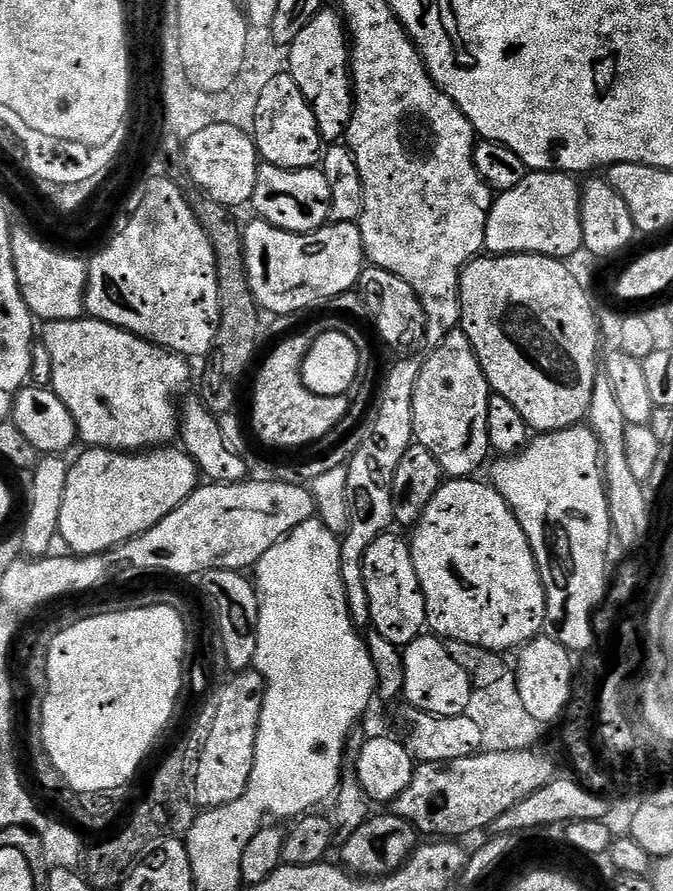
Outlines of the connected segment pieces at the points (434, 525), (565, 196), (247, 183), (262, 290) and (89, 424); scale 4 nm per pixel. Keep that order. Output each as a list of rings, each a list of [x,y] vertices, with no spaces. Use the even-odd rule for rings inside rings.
[[[448,478],[440,485],[438,494],[430,498],[422,518],[411,529],[410,543],[412,546],[412,557],[414,558],[414,570],[418,570],[418,582],[422,586],[422,594],[426,598],[426,614],[428,615],[428,628],[435,635],[445,641],[457,640],[458,642],[470,642],[470,646],[482,646],[486,650],[494,650],[501,654],[508,654],[508,651],[519,650],[532,643],[537,636],[545,631],[548,620],[548,607],[546,606],[546,594],[544,583],[540,577],[540,571],[536,565],[534,554],[530,550],[530,542],[518,522],[518,518],[510,510],[510,506],[493,488],[491,483],[479,484],[476,478]]]
[[[535,170],[529,171],[526,178],[522,178],[522,182],[518,182],[518,186],[514,186],[514,190],[506,190],[505,192],[499,193],[493,199],[492,208],[489,210],[489,218],[486,222],[486,238],[484,239],[484,247],[487,249],[491,255],[494,256],[514,256],[517,252],[533,252],[536,256],[554,256],[557,258],[569,258],[576,251],[584,248],[583,242],[583,222],[580,217],[581,208],[581,185],[577,182],[577,177],[575,175],[569,174],[567,172],[557,172],[555,170],[549,170],[546,172],[537,172]]]
[[[211,124],[183,141],[183,162],[186,176],[212,200],[231,210],[239,204],[247,205],[258,182],[258,170],[262,163],[256,151],[256,141],[238,126]]]
[[[259,218],[253,224],[244,224],[242,228],[244,242],[245,270],[248,273],[250,290],[253,298],[265,313],[273,312],[276,316],[288,316],[291,312],[304,312],[323,300],[335,301],[344,292],[351,292],[359,285],[360,276],[366,267],[364,243],[359,223],[333,224],[313,232],[287,232],[275,228]]]
[[[81,318],[79,320],[50,320],[43,325],[44,336],[42,342],[46,350],[50,350],[50,362],[52,363],[52,383],[50,385],[56,397],[59,398],[70,410],[70,414],[76,423],[76,434],[81,441],[85,440],[88,448],[109,448],[112,452],[143,452],[154,448],[162,448],[171,445],[177,439],[180,430],[180,417],[178,415],[178,404],[172,399],[183,390],[191,378],[192,372],[188,369],[189,361],[183,356],[167,352],[164,348],[159,348],[156,344],[151,344],[149,340],[143,340],[140,336],[135,336],[133,332],[122,330],[113,324],[107,324],[101,320],[91,318]]]

